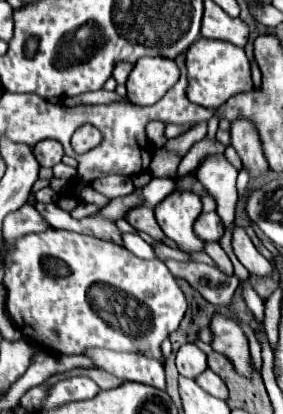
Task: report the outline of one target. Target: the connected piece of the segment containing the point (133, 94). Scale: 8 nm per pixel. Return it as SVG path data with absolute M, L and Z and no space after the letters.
M142 57L134 63L128 81L126 95L134 105L152 105L164 97L164 93L178 81L180 69L166 57Z

